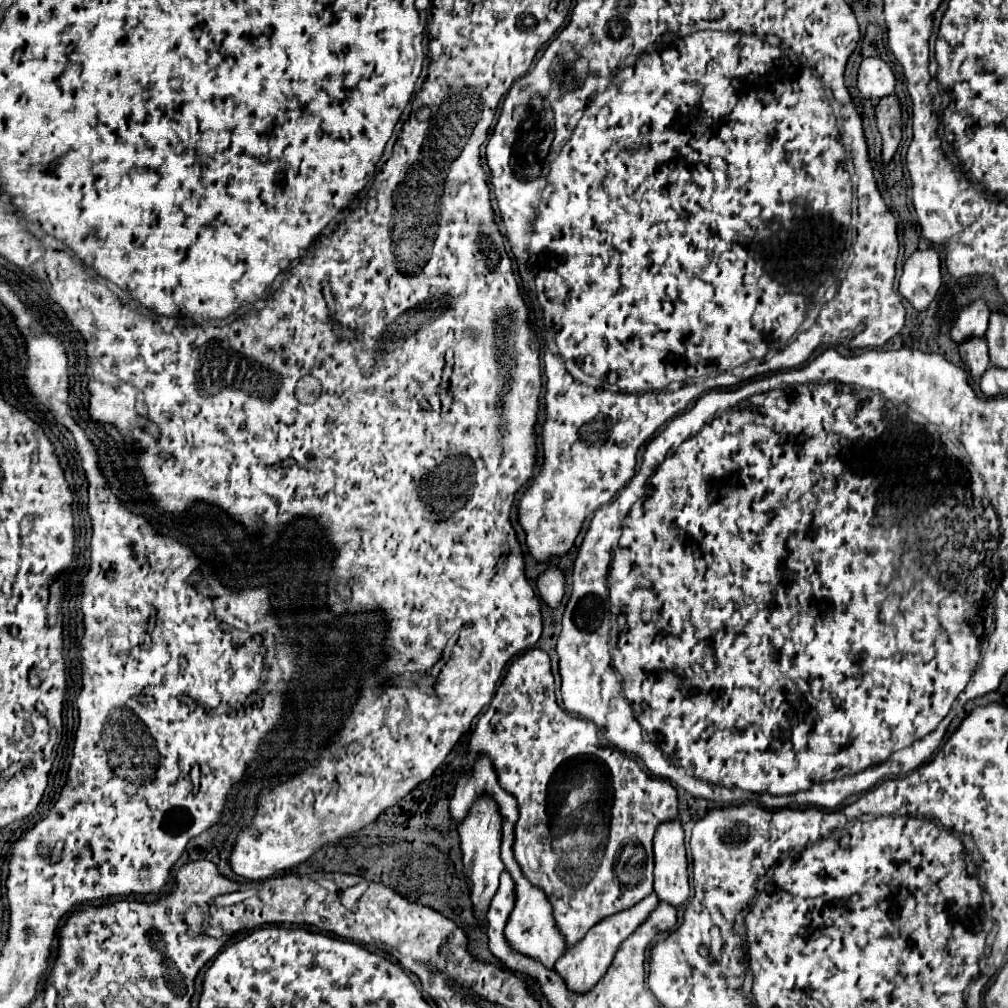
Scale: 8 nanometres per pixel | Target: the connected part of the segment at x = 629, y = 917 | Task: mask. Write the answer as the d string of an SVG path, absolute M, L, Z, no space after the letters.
M650 894L648 898L638 902L636 906L602 920L600 924L590 928L590 932L584 936L584 940L580 940L580 944L568 948L564 952L564 956L554 964L554 970L562 976L562 980L566 980L566 988L570 988L570 992L574 992L574 994L590 992L590 988L594 988L594 984L598 984L598 980L610 968L610 964L614 960L614 954L618 952L620 944L626 938L630 938L636 932L636 928L640 928L640 924L646 922L646 918L650 916L650 912L656 906L658 906L658 898L656 898L656 894Z

